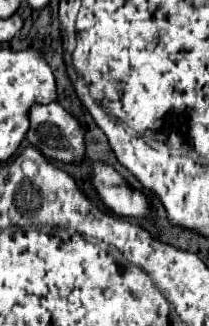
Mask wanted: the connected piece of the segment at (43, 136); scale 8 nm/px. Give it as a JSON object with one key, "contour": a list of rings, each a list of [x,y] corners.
{"contour":[[[59,103],[33,107],[33,111],[29,113],[29,119],[31,119],[31,129],[29,129],[27,141],[31,145],[35,145],[45,157],[57,159],[61,163],[73,163],[73,165],[79,165],[85,159],[85,155],[87,155],[87,151],[85,151],[85,129]]]}

